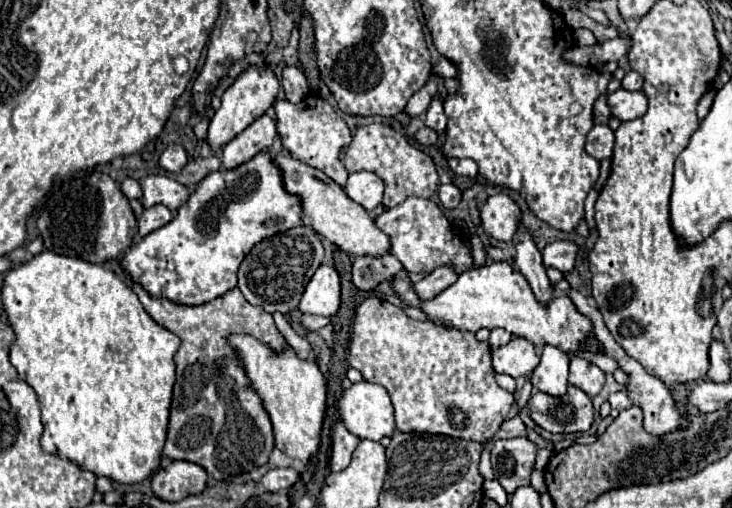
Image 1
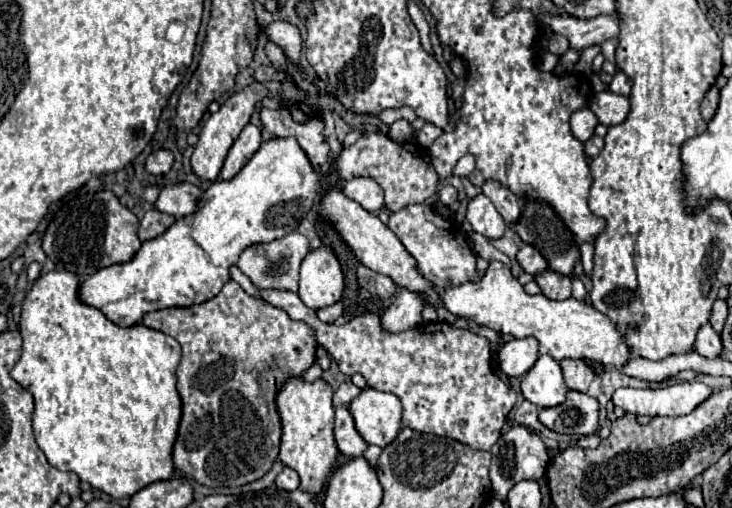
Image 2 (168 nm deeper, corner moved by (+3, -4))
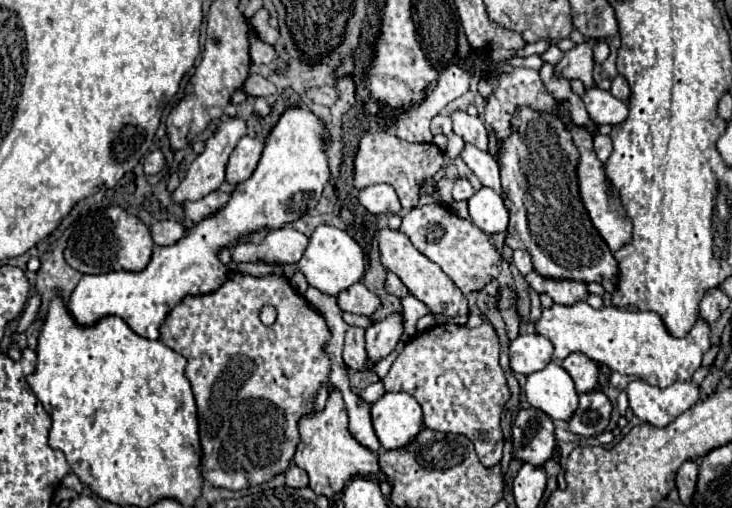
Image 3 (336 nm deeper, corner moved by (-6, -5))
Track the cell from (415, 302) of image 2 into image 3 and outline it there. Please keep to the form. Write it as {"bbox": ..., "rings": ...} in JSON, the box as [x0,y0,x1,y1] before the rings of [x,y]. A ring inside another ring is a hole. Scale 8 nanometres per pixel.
{"bbox":[365,314,403,370],"rings":[[[393,314],[381,322],[371,324],[365,330],[365,350],[369,358],[369,370],[389,356],[389,352],[395,348],[403,334],[403,316]]]}

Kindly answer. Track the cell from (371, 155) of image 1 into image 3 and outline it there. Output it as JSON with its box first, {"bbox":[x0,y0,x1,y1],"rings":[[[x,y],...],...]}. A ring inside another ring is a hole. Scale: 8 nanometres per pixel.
{"bbox":[355,130,443,208],"rings":[[[385,130],[367,132],[355,156],[355,186],[359,190],[373,184],[391,184],[397,190],[397,196],[403,208],[415,208],[419,204],[419,190],[427,178],[433,178],[435,172],[443,166],[443,152],[435,144],[411,144]]]}

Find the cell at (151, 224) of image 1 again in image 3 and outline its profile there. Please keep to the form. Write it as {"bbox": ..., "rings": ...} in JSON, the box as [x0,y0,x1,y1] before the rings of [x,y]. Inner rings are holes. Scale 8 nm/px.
{"bbox":[151,220,185,246],"rings":[[[159,220],[151,228],[151,236],[153,236],[155,244],[171,246],[185,236],[185,228],[179,222],[173,222],[173,220]]]}

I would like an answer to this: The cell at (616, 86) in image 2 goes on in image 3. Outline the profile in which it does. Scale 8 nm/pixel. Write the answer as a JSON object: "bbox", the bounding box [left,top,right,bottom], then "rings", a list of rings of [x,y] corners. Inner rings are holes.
{"bbox":[609,76,629,102],"rings":[[[617,76],[617,78],[613,80],[609,92],[611,92],[615,98],[627,102],[627,98],[629,98],[629,84],[627,84],[627,80],[625,80],[623,76]]]}

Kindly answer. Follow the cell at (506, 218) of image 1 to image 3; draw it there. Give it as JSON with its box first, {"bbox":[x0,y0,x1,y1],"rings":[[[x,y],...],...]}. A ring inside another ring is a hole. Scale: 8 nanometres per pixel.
{"bbox":[469,188,509,234],"rings":[[[481,188],[469,198],[469,216],[473,224],[487,234],[505,232],[509,224],[509,212],[503,198],[491,188]]]}

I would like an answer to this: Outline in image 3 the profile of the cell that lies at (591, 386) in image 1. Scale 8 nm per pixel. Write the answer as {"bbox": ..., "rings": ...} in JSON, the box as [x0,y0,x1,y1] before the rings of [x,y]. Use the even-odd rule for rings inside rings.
{"bbox":[561,352,597,392],"rings":[[[581,352],[569,354],[561,366],[569,372],[577,392],[591,392],[597,386],[597,364]]]}

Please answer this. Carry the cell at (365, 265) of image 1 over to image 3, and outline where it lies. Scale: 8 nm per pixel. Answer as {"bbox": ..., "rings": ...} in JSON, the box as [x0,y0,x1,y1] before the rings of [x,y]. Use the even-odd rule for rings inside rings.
{"bbox":[385,272,409,296],"rings":[[[387,272],[387,282],[385,282],[385,286],[387,286],[387,290],[391,292],[391,294],[395,294],[395,296],[407,296],[409,294],[409,290],[405,288],[405,284],[401,282],[401,278],[397,276],[397,274],[393,274],[393,272]]]}

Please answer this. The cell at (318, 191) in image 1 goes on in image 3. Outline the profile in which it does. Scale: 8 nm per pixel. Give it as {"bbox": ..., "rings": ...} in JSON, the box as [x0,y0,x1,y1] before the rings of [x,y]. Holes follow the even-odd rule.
{"bbox":[379,230,469,318],"rings":[[[381,230],[379,232],[379,250],[381,250],[381,262],[383,266],[397,274],[405,286],[409,288],[409,292],[419,298],[433,314],[441,314],[447,318],[455,318],[455,316],[465,316],[469,312],[467,308],[467,298],[463,296],[463,292],[453,284],[453,280],[435,264],[431,262],[427,256],[423,256],[413,244],[411,240],[403,234],[403,232],[395,232],[395,230]]]}

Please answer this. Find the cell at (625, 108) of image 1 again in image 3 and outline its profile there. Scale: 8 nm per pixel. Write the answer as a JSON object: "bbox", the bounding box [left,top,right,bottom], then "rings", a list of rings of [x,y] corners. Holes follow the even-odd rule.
{"bbox":[583,88,627,126],"rings":[[[589,88],[585,94],[583,94],[583,102],[585,102],[585,108],[591,116],[591,120],[599,126],[599,124],[619,124],[627,118],[627,104],[615,96],[611,96],[607,90],[601,90],[601,88]]]}

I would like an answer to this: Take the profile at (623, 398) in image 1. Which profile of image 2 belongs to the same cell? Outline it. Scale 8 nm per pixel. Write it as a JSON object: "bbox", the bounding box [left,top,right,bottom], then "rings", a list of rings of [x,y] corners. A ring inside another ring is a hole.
{"bbox":[612,381,712,417],"rings":[[[700,381],[674,383],[664,389],[618,389],[612,397],[616,407],[636,415],[668,415],[680,417],[692,413],[704,399],[712,395],[712,389]]]}

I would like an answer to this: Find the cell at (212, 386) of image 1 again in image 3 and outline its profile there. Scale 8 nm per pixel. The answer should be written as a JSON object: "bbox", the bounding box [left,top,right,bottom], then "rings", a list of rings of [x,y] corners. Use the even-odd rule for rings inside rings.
{"bbox":[161,272,331,490],"rings":[[[229,272],[227,280],[213,292],[209,294],[197,294],[197,296],[185,296],[167,316],[165,324],[161,326],[161,342],[169,346],[171,350],[179,352],[181,356],[187,358],[187,378],[193,386],[195,402],[197,402],[197,414],[199,414],[199,436],[201,436],[201,446],[203,446],[203,462],[201,462],[201,474],[205,480],[209,480],[217,488],[227,488],[227,490],[245,490],[249,486],[257,486],[263,482],[269,482],[273,476],[285,472],[293,460],[295,448],[299,444],[299,420],[313,412],[315,408],[315,396],[321,386],[329,382],[329,372],[331,372],[331,360],[325,352],[327,342],[331,340],[331,332],[325,324],[325,318],[309,308],[309,302],[285,280],[283,276],[247,276],[241,272]],[[263,306],[275,306],[277,308],[277,320],[271,326],[265,326],[259,320],[259,312]]]}

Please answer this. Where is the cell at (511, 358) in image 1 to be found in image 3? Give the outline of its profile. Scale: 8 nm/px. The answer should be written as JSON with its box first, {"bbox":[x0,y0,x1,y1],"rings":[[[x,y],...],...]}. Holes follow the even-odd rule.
{"bbox":[509,334,553,376],"rings":[[[519,334],[509,346],[509,360],[513,372],[529,376],[553,360],[553,344],[541,334]]]}

